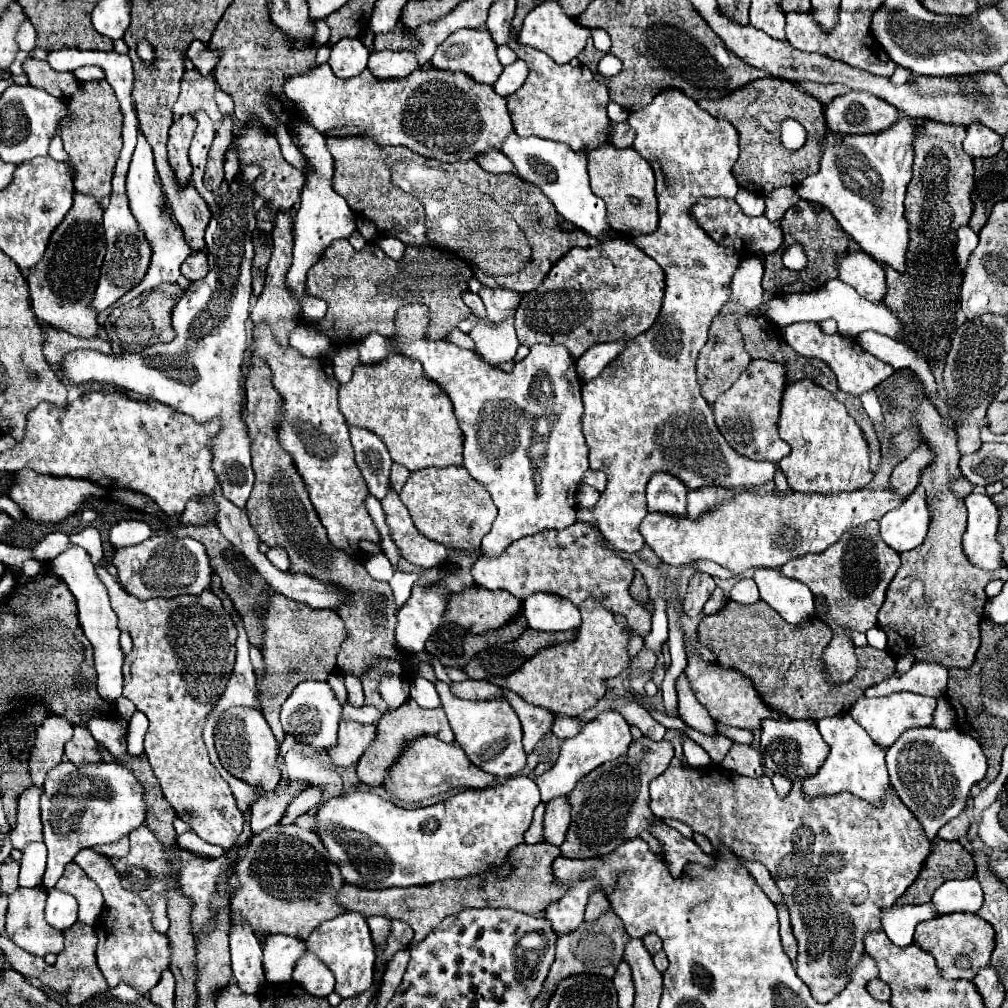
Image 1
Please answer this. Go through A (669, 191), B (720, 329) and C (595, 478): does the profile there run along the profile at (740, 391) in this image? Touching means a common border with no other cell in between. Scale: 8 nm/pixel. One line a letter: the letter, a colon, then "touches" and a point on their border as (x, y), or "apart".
A: touches (732, 446)
B: touches (734, 381)
C: apart

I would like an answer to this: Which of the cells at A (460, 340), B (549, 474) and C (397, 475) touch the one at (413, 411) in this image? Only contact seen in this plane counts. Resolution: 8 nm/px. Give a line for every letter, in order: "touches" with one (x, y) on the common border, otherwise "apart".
A: apart
B: touches (436, 385)
C: touches (404, 465)

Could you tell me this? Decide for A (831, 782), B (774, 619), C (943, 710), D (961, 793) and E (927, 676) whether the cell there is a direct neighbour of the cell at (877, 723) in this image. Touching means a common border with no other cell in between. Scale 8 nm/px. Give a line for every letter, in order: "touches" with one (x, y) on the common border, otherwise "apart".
A: touches (865, 731)
B: touches (856, 702)
C: touches (934, 710)
D: touches (905, 731)
E: touches (901, 691)

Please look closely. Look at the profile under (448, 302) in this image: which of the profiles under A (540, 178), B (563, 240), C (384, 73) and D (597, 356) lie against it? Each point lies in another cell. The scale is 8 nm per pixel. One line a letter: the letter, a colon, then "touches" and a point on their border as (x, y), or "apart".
A: apart
B: touches (447, 251)
C: apart
D: apart

